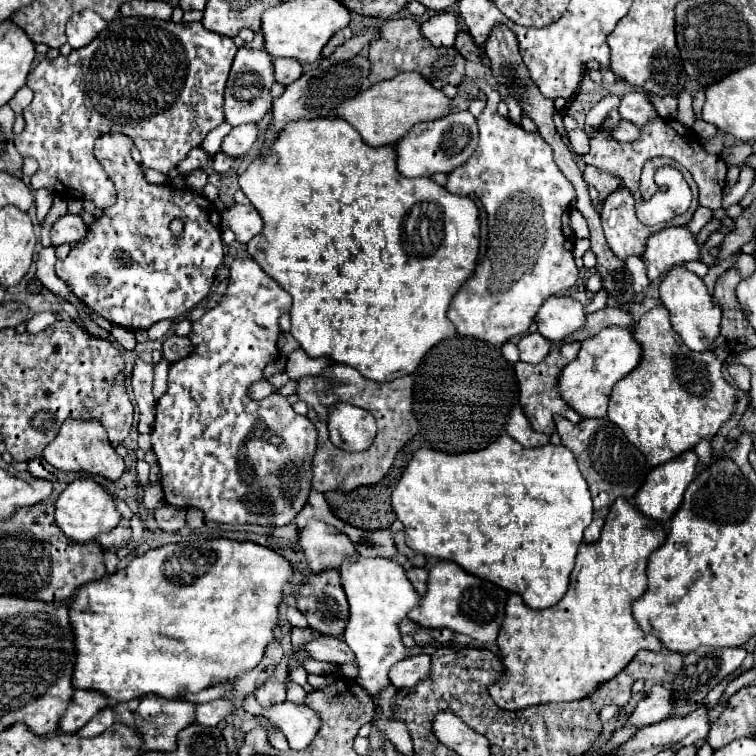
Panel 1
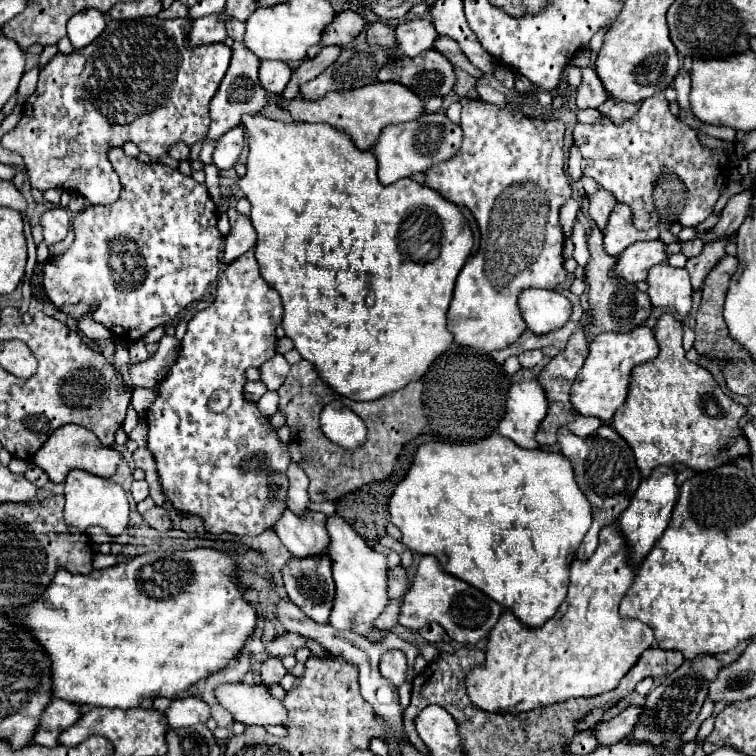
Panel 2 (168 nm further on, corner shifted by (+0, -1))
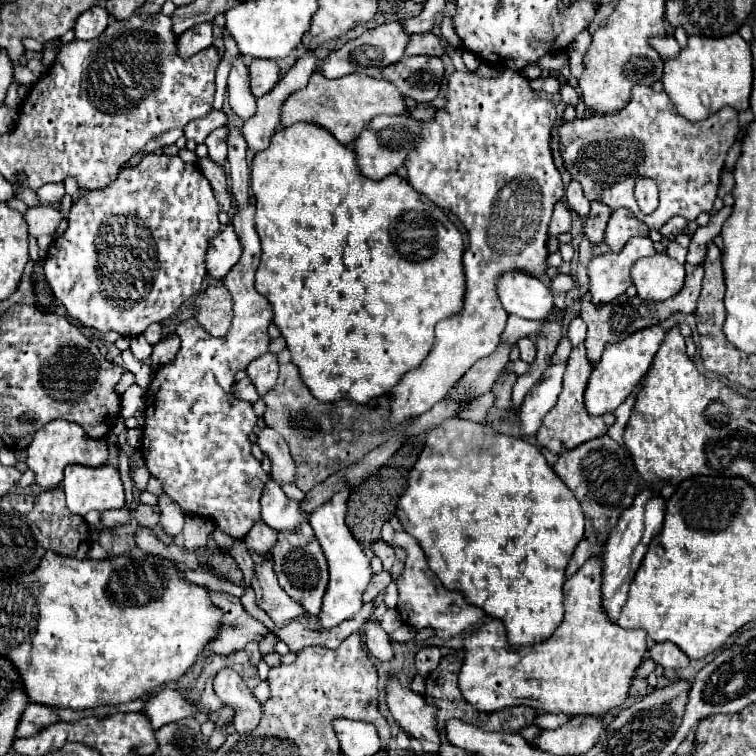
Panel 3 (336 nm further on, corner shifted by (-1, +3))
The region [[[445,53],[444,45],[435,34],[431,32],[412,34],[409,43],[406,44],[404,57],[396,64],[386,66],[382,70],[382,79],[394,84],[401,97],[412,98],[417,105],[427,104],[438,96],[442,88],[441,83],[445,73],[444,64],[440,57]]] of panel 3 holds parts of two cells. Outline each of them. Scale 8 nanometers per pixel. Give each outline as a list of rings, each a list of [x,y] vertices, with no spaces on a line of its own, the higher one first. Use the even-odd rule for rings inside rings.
[[[431,32],[412,34],[406,44],[404,57],[434,56],[442,57],[446,53],[439,37]]]
[[[422,55],[402,57],[396,64],[386,66],[382,70],[382,79],[388,80],[390,84],[394,84],[401,97],[412,98],[417,105],[424,105],[438,96],[442,88],[441,83],[444,74],[444,64],[440,57]]]

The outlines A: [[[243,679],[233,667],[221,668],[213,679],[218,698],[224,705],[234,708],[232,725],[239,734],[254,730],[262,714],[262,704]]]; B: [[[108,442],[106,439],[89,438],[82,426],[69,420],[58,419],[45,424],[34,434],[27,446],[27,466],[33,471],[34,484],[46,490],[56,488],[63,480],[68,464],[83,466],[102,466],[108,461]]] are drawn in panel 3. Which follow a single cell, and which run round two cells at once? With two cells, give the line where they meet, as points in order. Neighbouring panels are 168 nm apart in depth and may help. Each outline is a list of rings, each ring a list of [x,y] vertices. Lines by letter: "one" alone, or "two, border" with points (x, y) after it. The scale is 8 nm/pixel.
A: one
B: one

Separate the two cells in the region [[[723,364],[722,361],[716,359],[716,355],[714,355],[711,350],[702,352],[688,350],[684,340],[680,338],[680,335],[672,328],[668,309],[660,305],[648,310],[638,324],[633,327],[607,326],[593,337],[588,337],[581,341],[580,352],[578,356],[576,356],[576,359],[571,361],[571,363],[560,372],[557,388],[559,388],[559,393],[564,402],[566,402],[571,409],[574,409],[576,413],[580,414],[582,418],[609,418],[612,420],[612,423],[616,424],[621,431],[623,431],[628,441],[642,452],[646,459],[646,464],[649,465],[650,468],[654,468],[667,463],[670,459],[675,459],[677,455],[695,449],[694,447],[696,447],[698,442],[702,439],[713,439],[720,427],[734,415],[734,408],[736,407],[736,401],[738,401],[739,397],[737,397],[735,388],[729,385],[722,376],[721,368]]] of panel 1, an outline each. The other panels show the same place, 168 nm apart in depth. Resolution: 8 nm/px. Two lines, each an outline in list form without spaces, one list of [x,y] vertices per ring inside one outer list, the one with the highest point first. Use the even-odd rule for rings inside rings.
[[[663,305],[648,310],[632,328],[637,341],[642,344],[641,361],[626,377],[614,384],[607,407],[607,418],[642,452],[646,464],[654,468],[695,449],[702,439],[713,439],[720,427],[734,415],[739,397],[735,388],[722,376],[721,368],[724,363],[716,359],[711,350],[688,350],[684,340],[672,328],[670,313]]]
[[[604,327],[593,337],[581,341],[576,359],[560,372],[557,388],[562,399],[582,418],[607,418],[614,384],[636,368],[642,353],[642,344],[634,336],[632,327]]]

